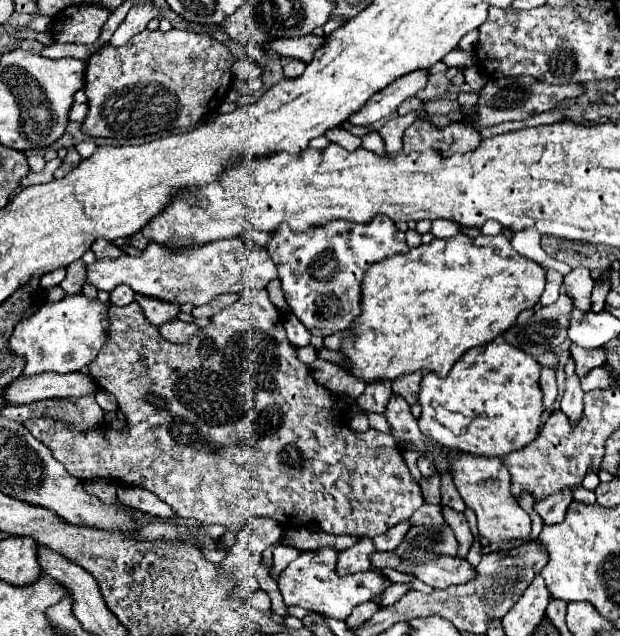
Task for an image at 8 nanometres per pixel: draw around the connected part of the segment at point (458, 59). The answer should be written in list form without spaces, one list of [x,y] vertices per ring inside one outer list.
[[[452,50],[452,54],[448,54],[448,56],[444,56],[442,58],[442,62],[446,64],[446,66],[456,66],[456,68],[468,68],[472,62],[474,62],[474,52],[462,52],[462,50]]]

